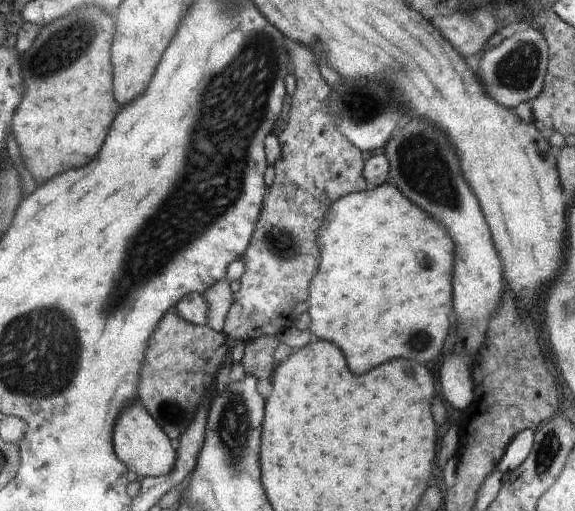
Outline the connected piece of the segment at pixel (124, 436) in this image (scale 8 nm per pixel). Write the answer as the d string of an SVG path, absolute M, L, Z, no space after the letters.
M133 402L121 413L114 432L114 443L116 453L128 466L129 470L135 472L143 479L147 477L164 477L176 467L177 446L168 433L161 428L161 425L153 418L143 404Z

